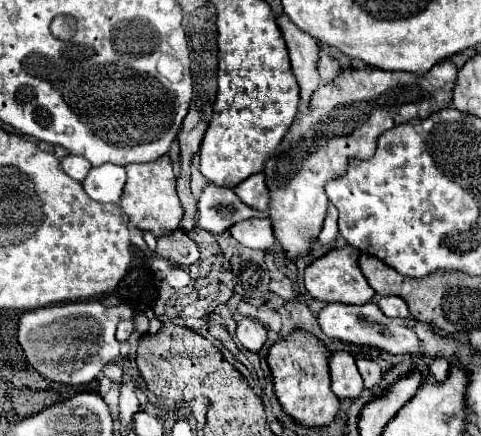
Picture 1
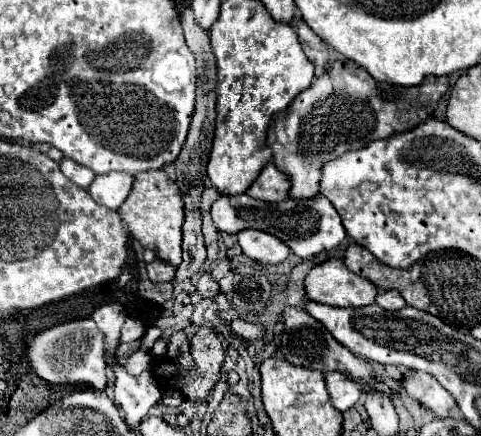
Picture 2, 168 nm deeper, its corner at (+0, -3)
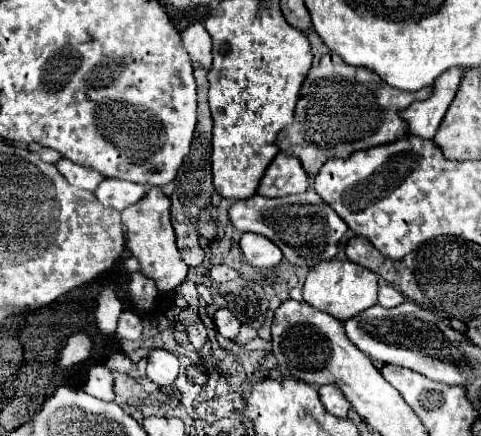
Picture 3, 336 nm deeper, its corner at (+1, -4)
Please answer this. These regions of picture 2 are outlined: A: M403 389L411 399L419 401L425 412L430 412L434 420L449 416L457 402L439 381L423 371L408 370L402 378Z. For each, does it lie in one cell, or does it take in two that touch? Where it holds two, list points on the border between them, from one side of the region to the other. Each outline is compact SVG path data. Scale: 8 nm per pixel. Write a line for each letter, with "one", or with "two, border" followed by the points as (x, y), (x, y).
A: one

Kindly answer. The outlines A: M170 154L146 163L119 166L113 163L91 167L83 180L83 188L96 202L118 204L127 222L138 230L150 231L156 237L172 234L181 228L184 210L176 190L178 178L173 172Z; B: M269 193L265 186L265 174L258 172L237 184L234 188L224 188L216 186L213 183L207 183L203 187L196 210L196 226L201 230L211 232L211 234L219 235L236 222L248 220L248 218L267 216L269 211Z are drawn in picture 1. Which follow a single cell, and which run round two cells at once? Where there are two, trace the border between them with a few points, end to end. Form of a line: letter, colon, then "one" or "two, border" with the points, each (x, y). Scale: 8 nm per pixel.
A: two, border (124, 167), (125, 180), (119, 203)
B: two, border (232, 189), (242, 201), (263, 215)

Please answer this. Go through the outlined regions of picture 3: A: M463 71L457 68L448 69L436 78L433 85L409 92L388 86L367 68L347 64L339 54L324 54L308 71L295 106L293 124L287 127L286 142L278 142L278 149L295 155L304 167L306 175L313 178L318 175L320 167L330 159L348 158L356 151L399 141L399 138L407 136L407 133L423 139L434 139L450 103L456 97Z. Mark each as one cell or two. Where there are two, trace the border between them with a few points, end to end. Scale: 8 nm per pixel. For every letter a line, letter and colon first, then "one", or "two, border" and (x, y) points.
A: two, border (433, 85), (433, 91), (428, 97), (413, 101), (400, 114), (407, 122), (409, 132)

